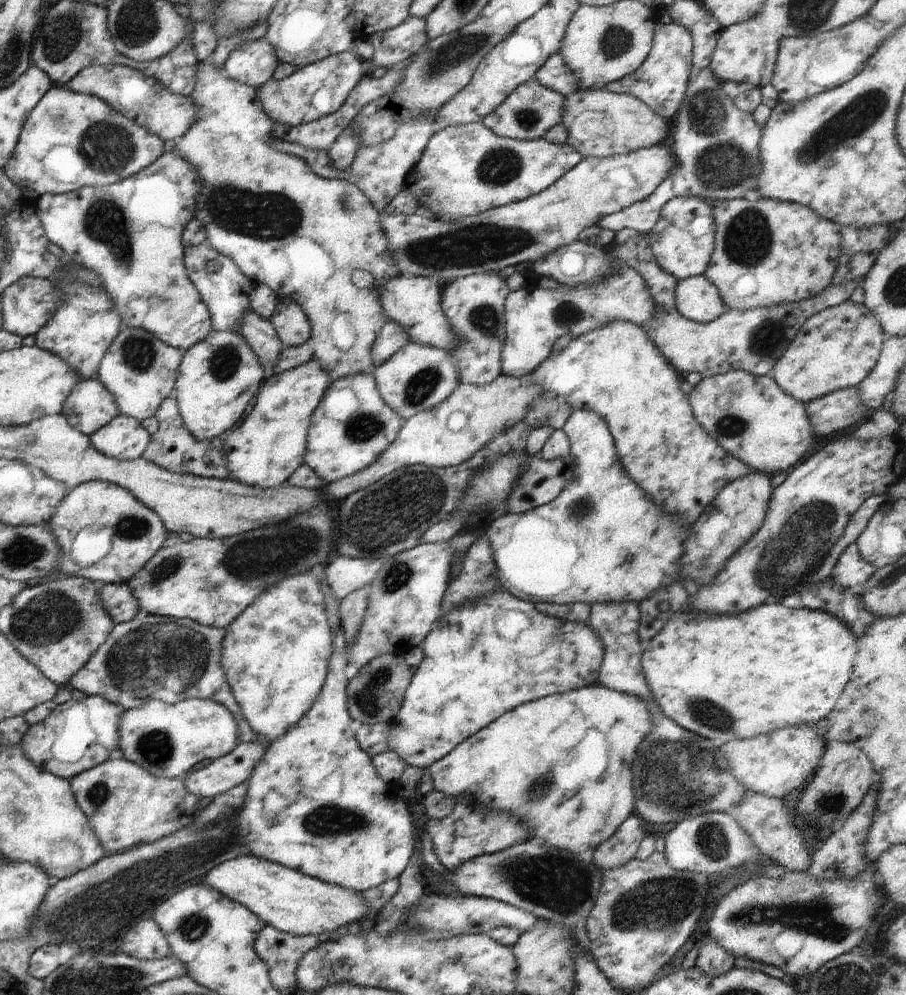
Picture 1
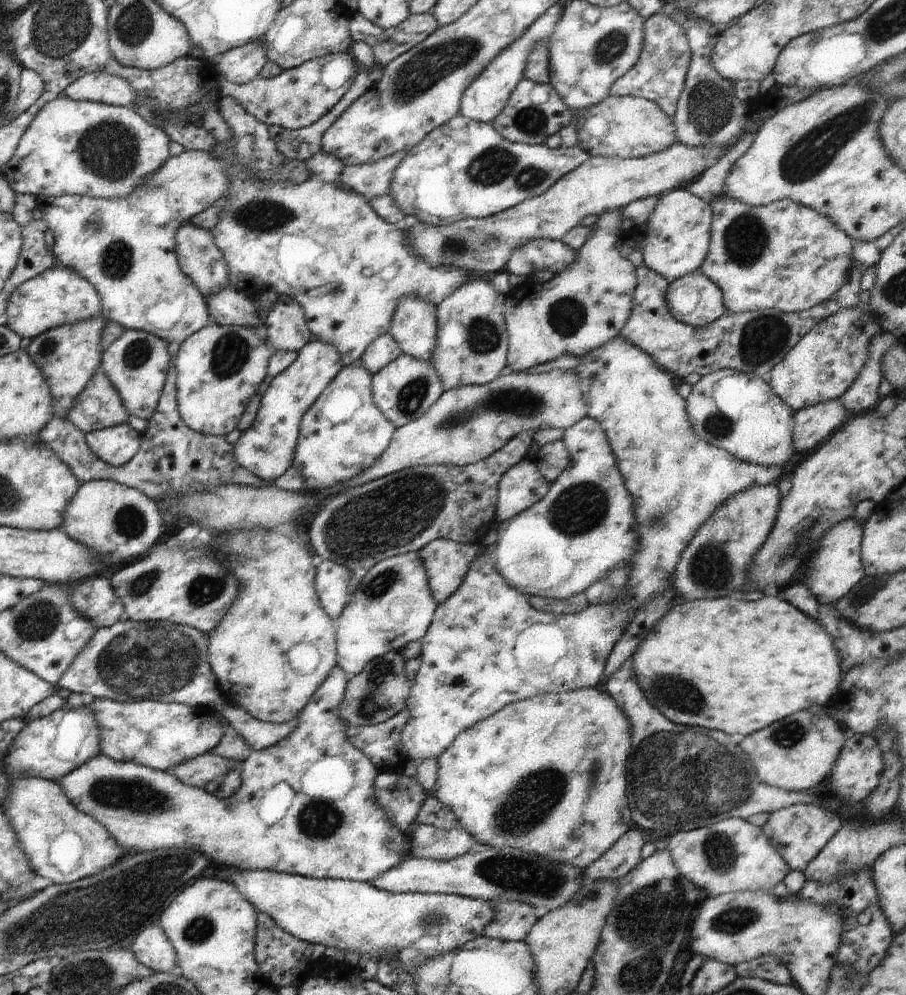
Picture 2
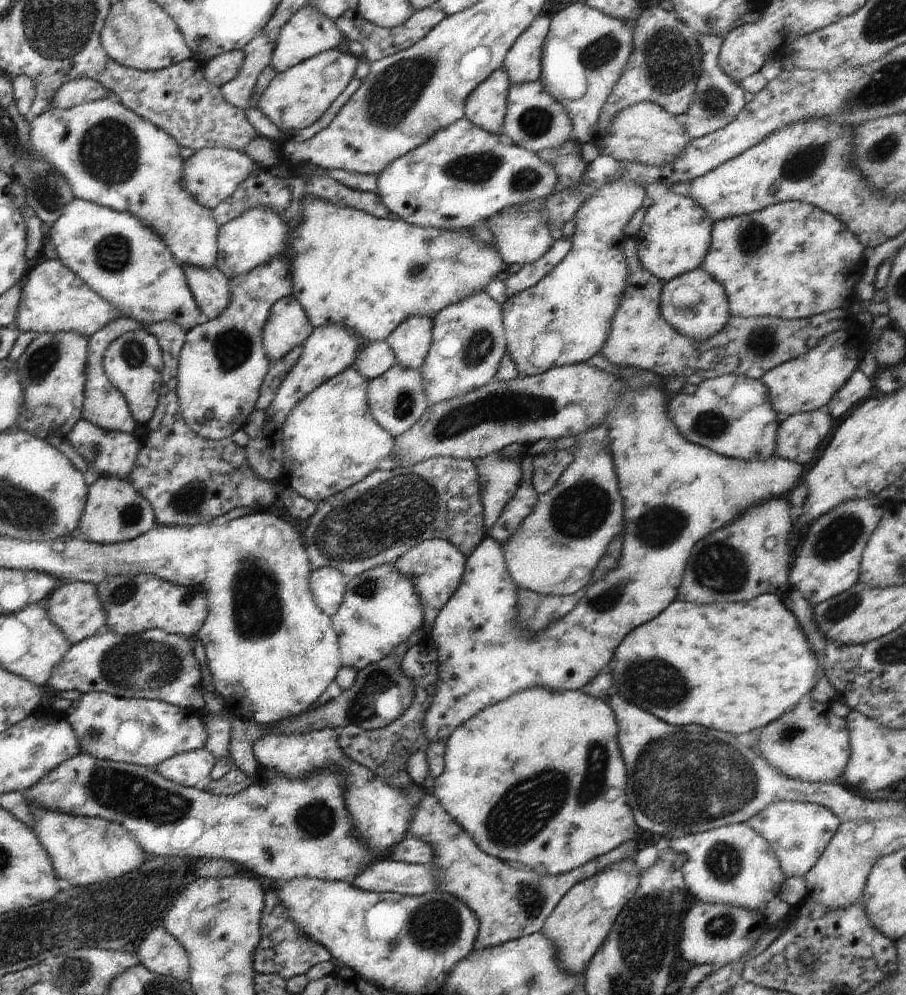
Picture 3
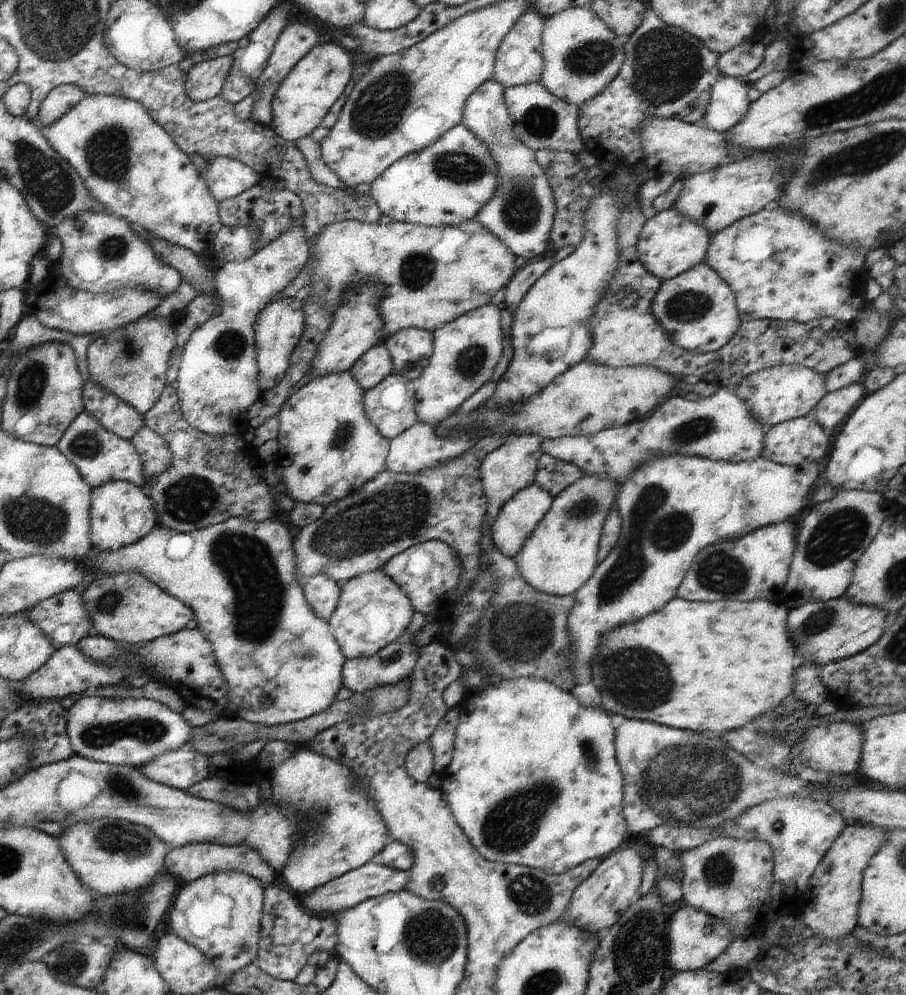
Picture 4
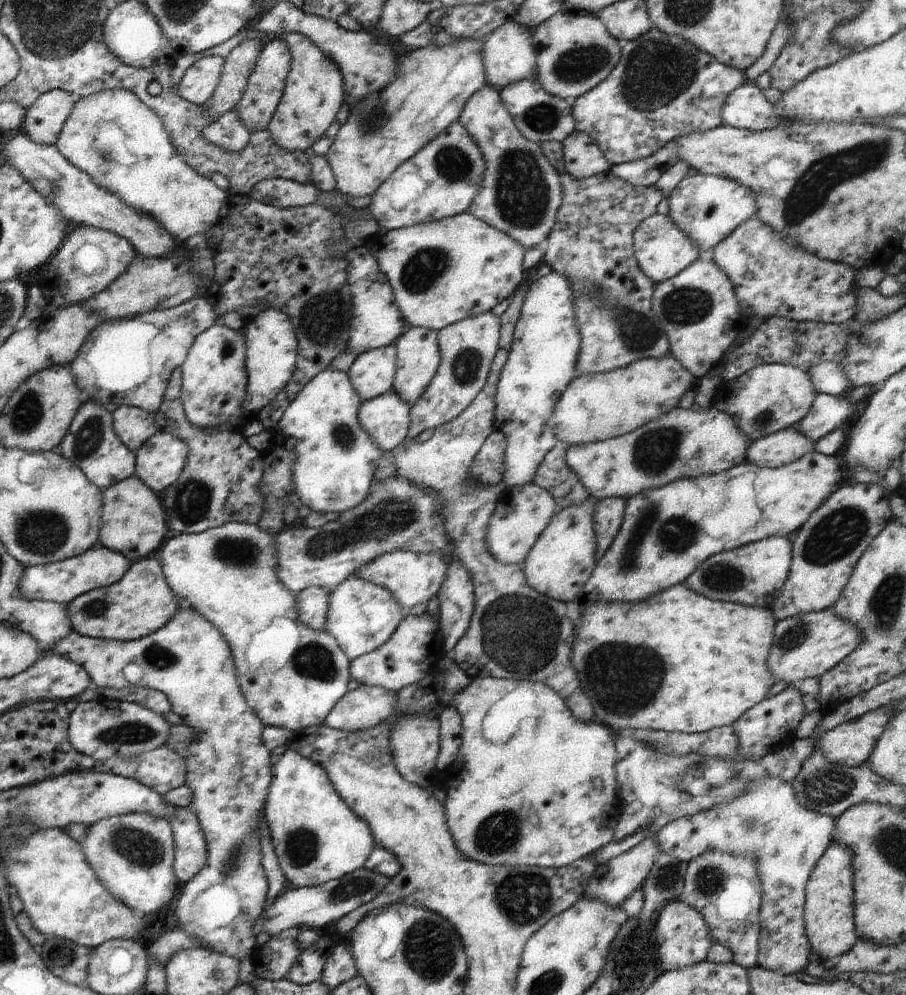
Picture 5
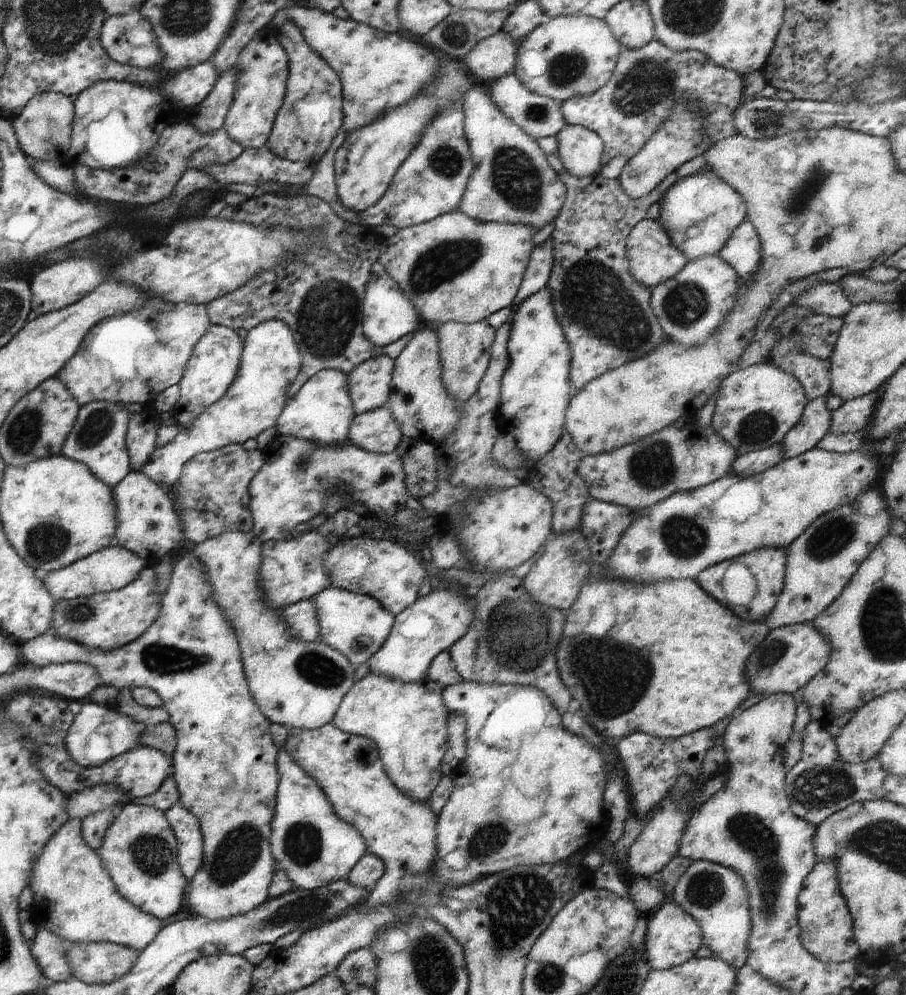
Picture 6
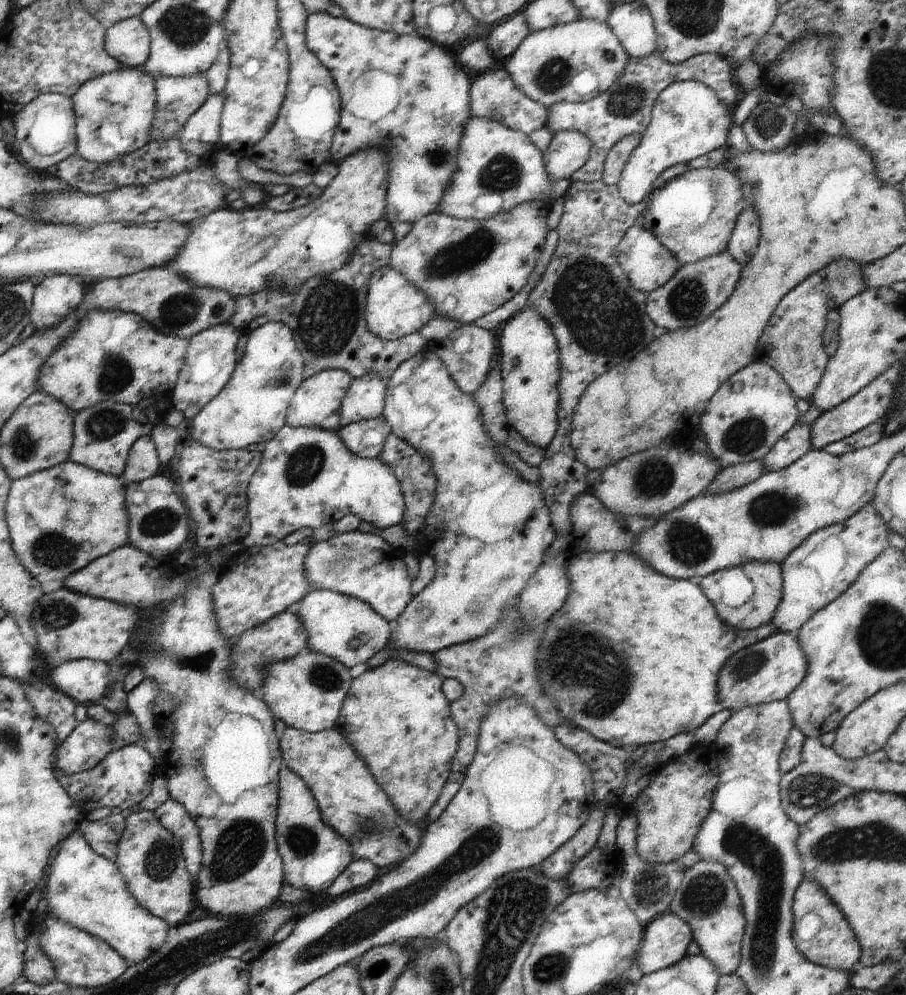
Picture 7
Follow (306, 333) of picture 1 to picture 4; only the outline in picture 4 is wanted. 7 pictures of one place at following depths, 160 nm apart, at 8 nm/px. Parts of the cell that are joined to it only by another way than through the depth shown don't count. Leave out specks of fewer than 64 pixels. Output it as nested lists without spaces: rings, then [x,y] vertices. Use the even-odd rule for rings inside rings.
[[[299,296],[284,297],[270,301],[259,314],[254,324],[255,359],[259,372],[259,389],[264,391],[275,387],[286,374],[290,366],[290,357],[294,347],[300,342],[305,327],[305,318]]]

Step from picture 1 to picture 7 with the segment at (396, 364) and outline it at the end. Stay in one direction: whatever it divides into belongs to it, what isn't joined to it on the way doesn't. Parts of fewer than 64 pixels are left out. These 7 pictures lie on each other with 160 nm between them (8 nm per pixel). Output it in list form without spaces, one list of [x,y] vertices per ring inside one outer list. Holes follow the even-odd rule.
[[[382,417],[350,423],[345,427],[338,428],[336,431],[340,435],[342,442],[347,446],[347,449],[363,459],[378,458],[382,452],[385,440],[392,434],[388,421]]]

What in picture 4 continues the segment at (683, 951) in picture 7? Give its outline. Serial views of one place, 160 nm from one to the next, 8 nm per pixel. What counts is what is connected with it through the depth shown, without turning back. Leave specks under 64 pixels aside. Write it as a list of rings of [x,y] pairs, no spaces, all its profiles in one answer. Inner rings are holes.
[[[688,904],[671,915],[666,934],[669,942],[668,962],[678,971],[691,971],[705,967],[721,952],[724,952],[727,944],[738,936],[733,929],[726,926],[723,920]]]

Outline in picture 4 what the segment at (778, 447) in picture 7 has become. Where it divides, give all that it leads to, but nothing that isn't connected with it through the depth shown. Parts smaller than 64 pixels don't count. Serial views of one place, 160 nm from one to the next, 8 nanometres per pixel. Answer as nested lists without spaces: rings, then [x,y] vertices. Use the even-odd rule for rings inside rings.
[[[854,383],[843,389],[826,393],[813,408],[811,415],[816,424],[824,429],[833,429],[850,416],[858,403],[866,396],[863,384]]]

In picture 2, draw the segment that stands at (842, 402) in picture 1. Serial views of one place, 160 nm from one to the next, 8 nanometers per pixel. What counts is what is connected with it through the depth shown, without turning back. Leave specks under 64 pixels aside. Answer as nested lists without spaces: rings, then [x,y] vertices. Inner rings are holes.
[[[840,398],[798,410],[792,430],[794,450],[798,454],[814,450],[824,438],[828,438],[851,417],[852,414],[840,402]]]

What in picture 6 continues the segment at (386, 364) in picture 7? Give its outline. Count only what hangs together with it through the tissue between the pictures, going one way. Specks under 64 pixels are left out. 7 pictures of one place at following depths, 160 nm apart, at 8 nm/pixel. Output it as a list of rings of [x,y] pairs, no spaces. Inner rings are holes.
[[[265,192],[262,196],[248,198],[236,207],[232,221],[250,223],[261,229],[268,229],[269,232],[279,226],[293,231],[306,231],[311,246],[300,259],[296,259],[295,263],[286,263],[285,267],[260,273],[238,290],[209,302],[206,308],[211,324],[225,326],[235,331],[240,328],[249,331],[267,320],[278,319],[285,322],[293,332],[301,356],[301,369],[288,388],[288,399],[321,370],[336,369],[349,375],[359,364],[381,354],[378,347],[364,336],[361,311],[371,269],[380,254],[378,244],[374,242],[374,233],[364,225],[344,221],[334,213],[329,203],[313,195],[296,194],[290,197]]]

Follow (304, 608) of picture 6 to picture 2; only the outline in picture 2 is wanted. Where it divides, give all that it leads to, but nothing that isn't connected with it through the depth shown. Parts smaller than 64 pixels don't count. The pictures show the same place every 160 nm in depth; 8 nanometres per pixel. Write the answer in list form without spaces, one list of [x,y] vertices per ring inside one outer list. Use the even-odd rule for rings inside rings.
[[[323,560],[316,569],[316,594],[328,617],[340,618],[349,602],[349,584],[354,572],[346,566]]]

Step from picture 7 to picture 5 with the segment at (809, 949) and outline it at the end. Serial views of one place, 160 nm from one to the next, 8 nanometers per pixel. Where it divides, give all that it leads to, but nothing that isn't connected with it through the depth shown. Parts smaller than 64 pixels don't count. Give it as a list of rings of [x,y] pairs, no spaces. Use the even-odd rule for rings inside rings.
[[[832,841],[810,874],[805,888],[803,913],[805,934],[811,942],[811,950],[827,964],[834,963],[837,958],[850,952],[858,938],[855,931],[853,880],[852,850]]]

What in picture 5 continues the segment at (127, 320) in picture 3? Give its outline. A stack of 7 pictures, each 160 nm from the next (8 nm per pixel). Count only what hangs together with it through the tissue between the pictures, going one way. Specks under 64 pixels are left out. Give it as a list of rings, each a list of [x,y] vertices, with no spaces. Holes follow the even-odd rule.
[[[118,405],[112,412],[112,430],[120,441],[134,452],[143,446],[148,438],[159,432],[154,422],[154,413],[128,405]]]

